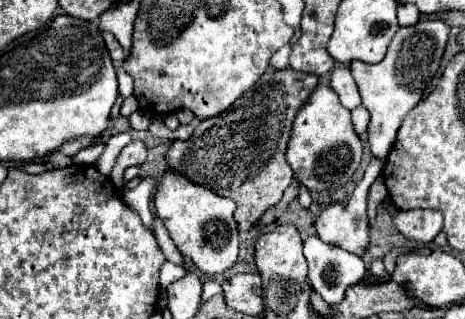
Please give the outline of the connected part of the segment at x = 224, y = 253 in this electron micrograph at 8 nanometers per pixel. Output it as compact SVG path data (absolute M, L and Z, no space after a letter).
M166 171L160 179L154 193L156 215L164 221L174 245L182 253L182 257L190 259L196 269L200 269L208 277L216 277L226 273L238 257L238 229L234 221L234 201L216 195L210 189L204 189L190 179Z

